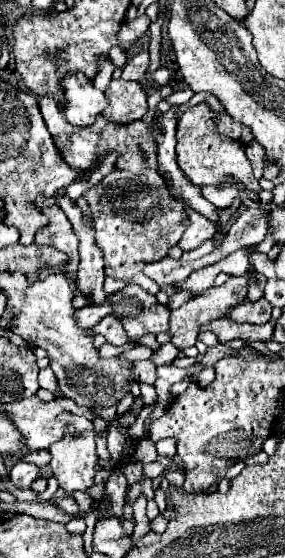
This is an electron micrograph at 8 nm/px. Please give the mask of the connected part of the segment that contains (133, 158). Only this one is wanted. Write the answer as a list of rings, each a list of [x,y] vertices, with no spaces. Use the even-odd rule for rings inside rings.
[[[42,96],[42,98],[38,98],[38,106],[40,106],[44,122],[46,122],[58,150],[62,152],[64,160],[70,166],[80,168],[80,170],[90,170],[104,152],[106,154],[120,152],[120,158],[116,160],[116,166],[122,168],[122,170],[138,174],[144,168],[156,168],[156,144],[154,144],[154,138],[148,134],[148,126],[142,120],[136,120],[132,124],[110,124],[110,120],[106,120],[104,116],[96,116],[96,122],[92,126],[78,128],[62,116],[56,100],[50,100],[48,96]]]

